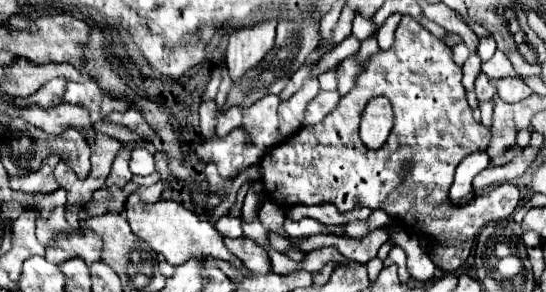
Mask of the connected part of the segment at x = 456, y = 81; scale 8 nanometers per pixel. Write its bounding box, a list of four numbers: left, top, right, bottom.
[260,17,520,273]

